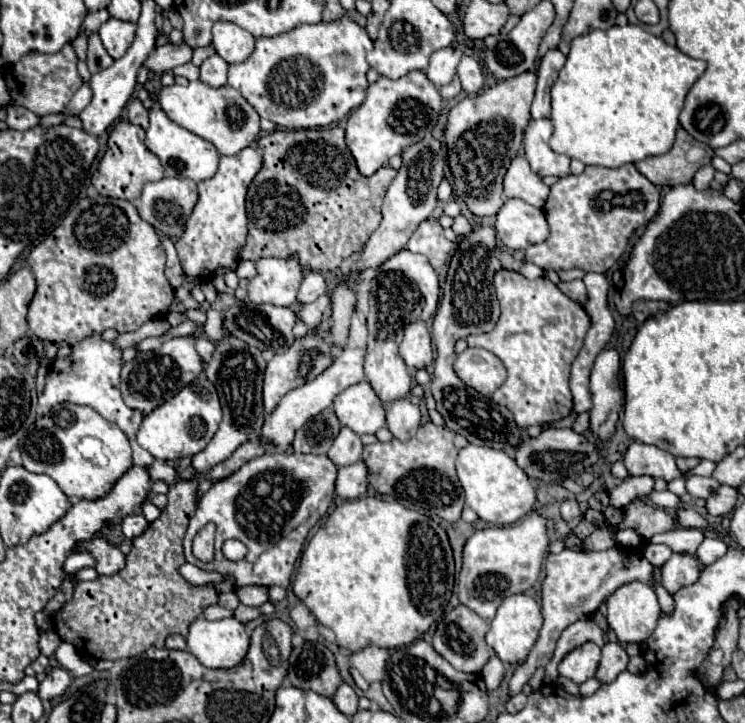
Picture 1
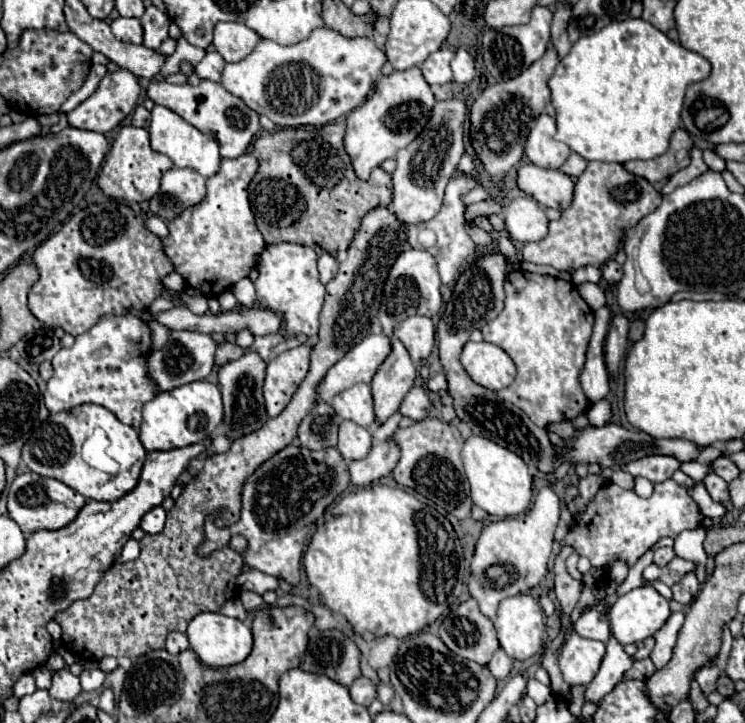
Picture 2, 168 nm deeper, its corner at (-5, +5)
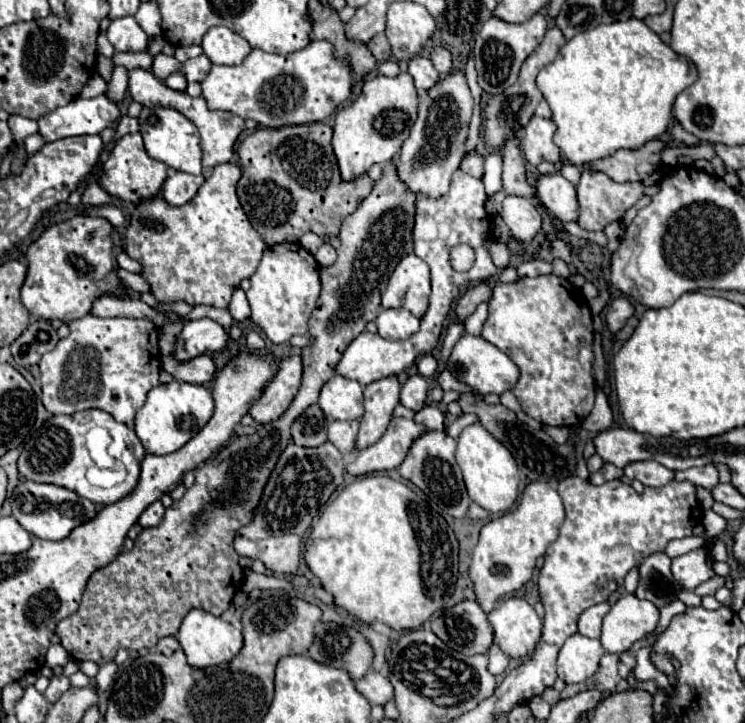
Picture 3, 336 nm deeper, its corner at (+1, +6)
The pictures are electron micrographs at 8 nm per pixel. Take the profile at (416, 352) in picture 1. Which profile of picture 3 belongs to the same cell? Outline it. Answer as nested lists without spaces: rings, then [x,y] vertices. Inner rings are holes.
[[[391,308],[383,310],[377,318],[377,332],[381,338],[387,340],[407,340],[419,330],[419,318],[415,318],[409,310],[405,308]]]

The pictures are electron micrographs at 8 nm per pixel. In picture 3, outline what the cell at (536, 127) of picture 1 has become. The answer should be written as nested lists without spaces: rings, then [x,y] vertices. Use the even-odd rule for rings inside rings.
[[[533,116],[525,128],[525,138],[521,142],[523,154],[531,166],[539,166],[541,162],[559,162],[559,148],[553,142],[557,126],[553,120],[545,120],[541,116]]]

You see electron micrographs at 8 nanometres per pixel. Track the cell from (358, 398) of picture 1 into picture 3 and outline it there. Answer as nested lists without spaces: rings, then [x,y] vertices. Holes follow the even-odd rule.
[[[333,376],[319,396],[319,406],[327,418],[359,420],[363,416],[363,386],[355,380]]]

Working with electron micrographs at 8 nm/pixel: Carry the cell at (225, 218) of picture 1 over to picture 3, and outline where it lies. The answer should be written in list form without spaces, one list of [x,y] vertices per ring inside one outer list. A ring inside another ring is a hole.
[[[225,162],[211,170],[211,176],[203,182],[197,196],[185,206],[173,208],[167,206],[161,196],[155,196],[141,202],[135,208],[125,232],[125,252],[143,266],[141,276],[151,284],[151,294],[159,302],[185,300],[191,306],[207,304],[227,308],[233,290],[239,288],[243,278],[251,278],[257,270],[261,254],[267,246],[263,238],[257,234],[257,230],[253,230],[253,226],[247,220],[247,214],[239,204],[239,198],[235,194],[239,178],[241,166],[235,162]]]

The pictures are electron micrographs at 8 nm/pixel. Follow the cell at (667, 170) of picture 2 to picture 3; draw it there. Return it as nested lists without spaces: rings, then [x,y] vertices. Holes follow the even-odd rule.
[[[660,140],[647,142],[639,150],[619,150],[617,154],[591,162],[593,170],[605,172],[615,182],[643,182],[660,165],[665,144]]]

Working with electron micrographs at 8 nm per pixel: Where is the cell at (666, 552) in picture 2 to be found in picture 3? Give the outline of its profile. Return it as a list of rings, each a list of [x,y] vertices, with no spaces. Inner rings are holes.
[[[665,552],[649,554],[639,566],[641,578],[639,578],[639,586],[635,594],[639,598],[651,600],[657,608],[663,608],[665,604],[673,602],[681,586],[673,584],[669,566],[671,566],[671,558]]]

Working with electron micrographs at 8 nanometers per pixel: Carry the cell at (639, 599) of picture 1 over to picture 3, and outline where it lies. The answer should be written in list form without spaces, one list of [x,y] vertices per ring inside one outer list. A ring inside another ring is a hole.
[[[623,594],[603,618],[601,644],[607,652],[625,652],[637,640],[651,634],[659,620],[659,608],[635,594]]]

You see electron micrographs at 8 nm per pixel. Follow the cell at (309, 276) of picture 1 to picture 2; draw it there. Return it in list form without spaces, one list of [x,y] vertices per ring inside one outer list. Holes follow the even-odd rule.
[[[323,253],[319,257],[319,275],[321,275],[321,283],[329,283],[335,277],[335,271],[339,269],[337,259],[331,253]]]

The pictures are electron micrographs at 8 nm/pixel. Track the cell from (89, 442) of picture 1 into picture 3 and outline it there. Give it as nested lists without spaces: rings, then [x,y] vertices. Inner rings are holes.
[[[83,410],[71,416],[53,416],[45,422],[43,432],[37,440],[27,442],[21,456],[19,456],[19,474],[25,480],[33,482],[45,482],[45,484],[57,484],[63,488],[69,488],[77,492],[79,496],[95,502],[97,506],[113,504],[121,498],[125,498],[139,480],[139,466],[145,458],[145,448],[141,440],[137,438],[135,430],[127,428],[125,424],[117,422],[111,414],[103,410]]]

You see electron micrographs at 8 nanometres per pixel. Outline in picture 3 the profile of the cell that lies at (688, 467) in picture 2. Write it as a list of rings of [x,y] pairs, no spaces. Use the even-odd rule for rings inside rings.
[[[713,464],[701,466],[701,468],[687,468],[687,470],[677,470],[675,480],[689,480],[695,486],[703,486],[711,490],[719,482],[719,472]]]

